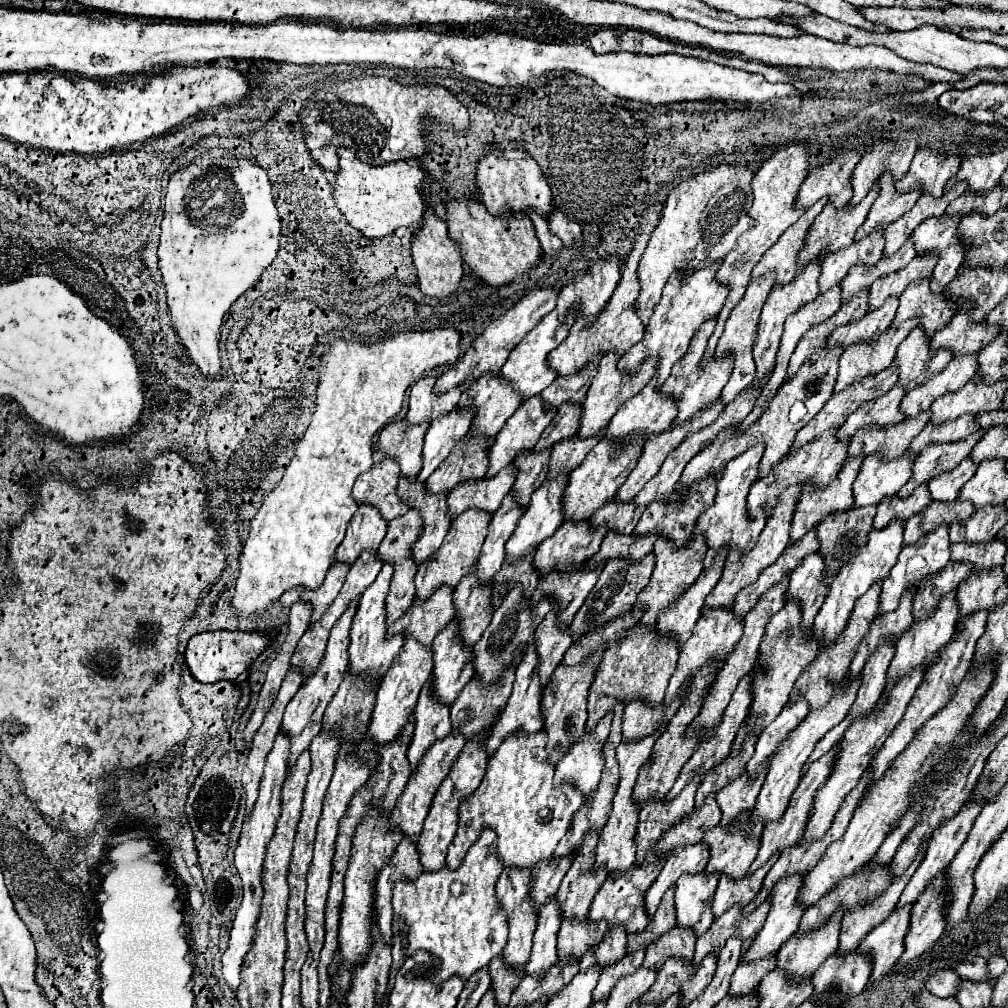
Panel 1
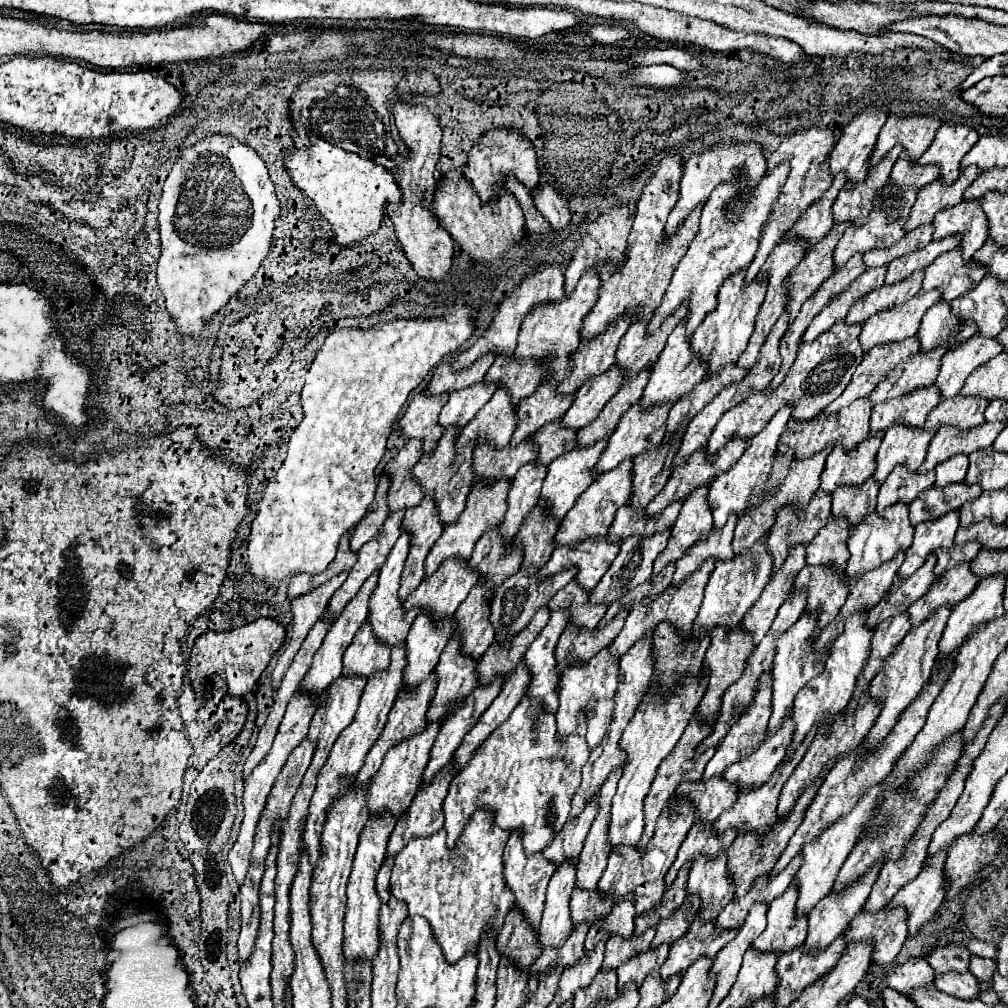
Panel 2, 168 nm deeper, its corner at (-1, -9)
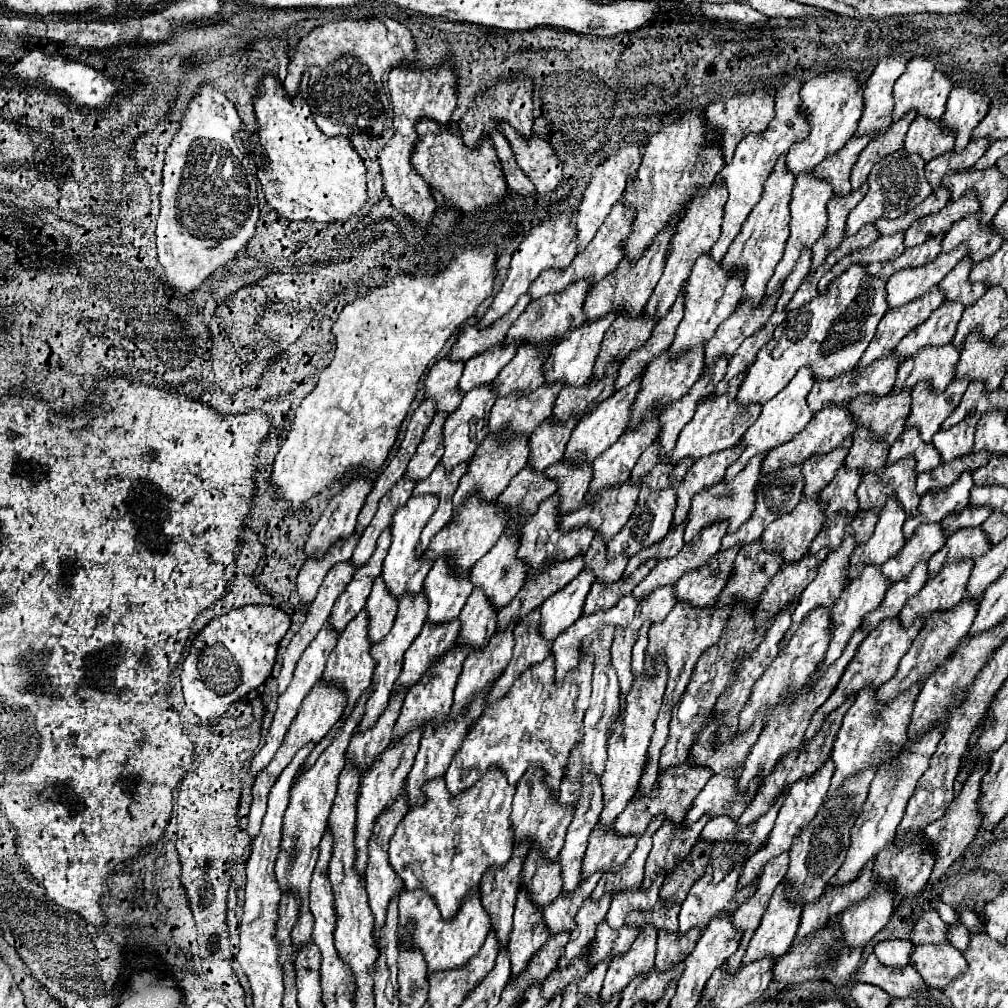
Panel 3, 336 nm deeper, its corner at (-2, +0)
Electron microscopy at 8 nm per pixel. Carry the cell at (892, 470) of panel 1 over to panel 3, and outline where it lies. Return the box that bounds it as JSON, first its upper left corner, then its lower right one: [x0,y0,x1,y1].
[905,379,969,443]

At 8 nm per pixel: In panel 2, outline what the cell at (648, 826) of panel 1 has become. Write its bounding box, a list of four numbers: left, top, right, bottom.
[636,712,714,848]

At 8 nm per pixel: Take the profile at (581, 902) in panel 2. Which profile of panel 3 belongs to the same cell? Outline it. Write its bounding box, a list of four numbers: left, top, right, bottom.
[581,825,635,879]

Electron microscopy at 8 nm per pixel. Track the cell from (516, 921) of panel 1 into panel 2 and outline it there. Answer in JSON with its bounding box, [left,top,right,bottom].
[504,830,556,928]

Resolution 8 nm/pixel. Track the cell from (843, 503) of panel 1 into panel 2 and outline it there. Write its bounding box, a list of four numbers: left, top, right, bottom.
[820,432,884,494]

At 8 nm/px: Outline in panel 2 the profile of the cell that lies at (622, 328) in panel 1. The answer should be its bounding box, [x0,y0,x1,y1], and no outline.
[582,156,702,338]

